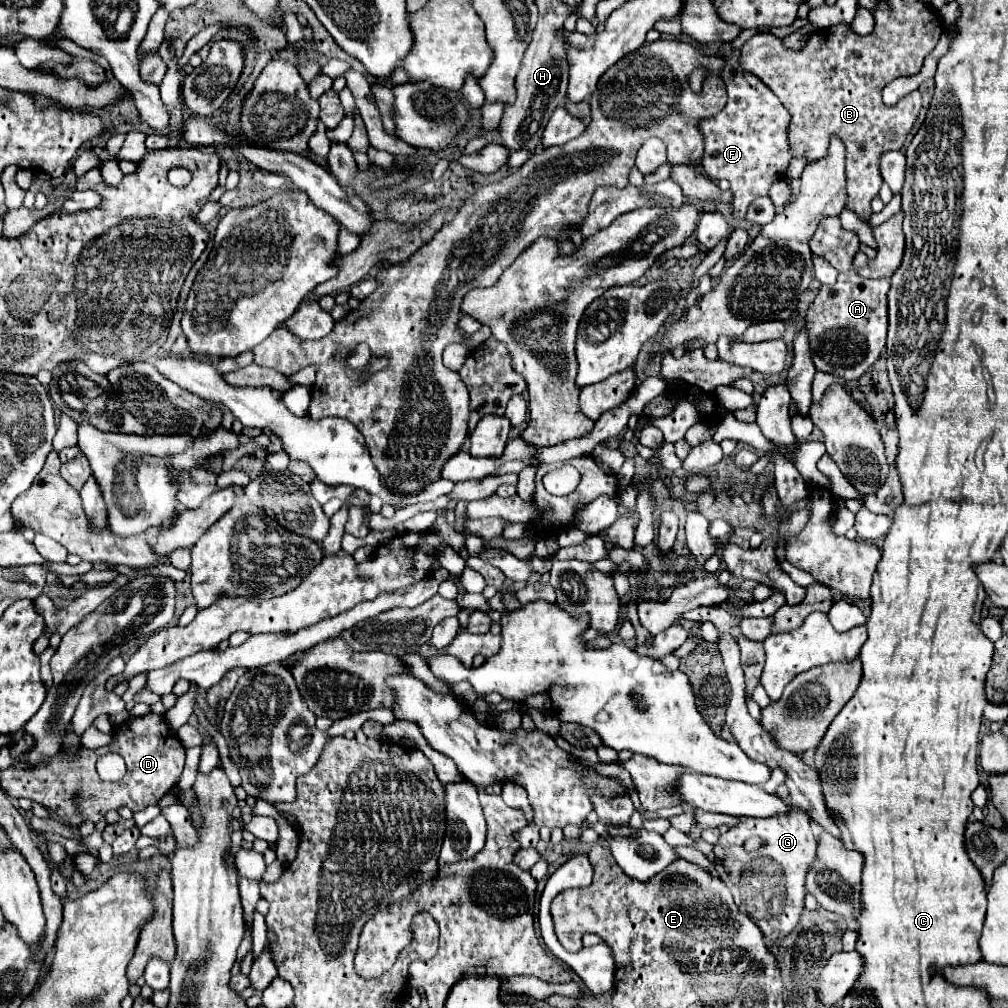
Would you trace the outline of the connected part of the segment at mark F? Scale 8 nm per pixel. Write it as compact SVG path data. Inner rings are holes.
M731 42L721 44L719 56L725 58L725 68L721 70L721 80L725 82L729 102L723 112L703 118L699 122L699 130L705 138L705 150L701 158L703 172L713 180L729 180L733 200L733 218L741 220L749 208L749 204L769 194L769 186L777 180L785 180L791 152L787 140L789 112L777 100L777 96L755 76L745 74L739 66L739 50L731 46Z

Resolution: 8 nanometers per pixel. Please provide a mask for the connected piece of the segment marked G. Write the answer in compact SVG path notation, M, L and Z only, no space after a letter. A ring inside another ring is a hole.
M789 804L789 814L775 814L773 818L739 818L739 824L721 834L713 848L719 878L731 890L737 908L761 928L765 938L785 938L797 926L803 912L805 876L817 850L817 840L809 822L811 816L807 810ZM751 836L763 838L763 846L747 852L743 844Z

